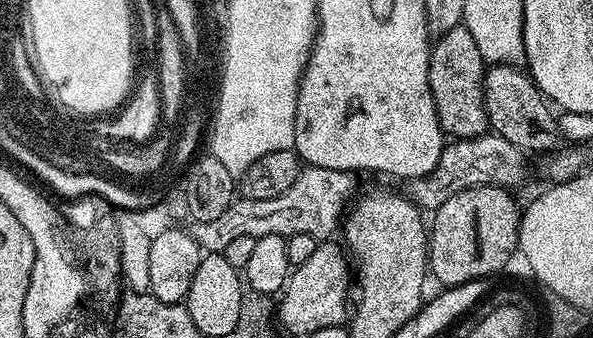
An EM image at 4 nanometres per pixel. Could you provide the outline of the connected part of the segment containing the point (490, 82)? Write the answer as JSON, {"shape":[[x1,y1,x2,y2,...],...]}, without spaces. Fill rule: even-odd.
{"shape":[[504,63,491,64,487,68,484,81,487,126,523,152,551,152,560,143,557,118,550,113,551,108,545,96,535,86,529,74,518,70,517,66]]}

